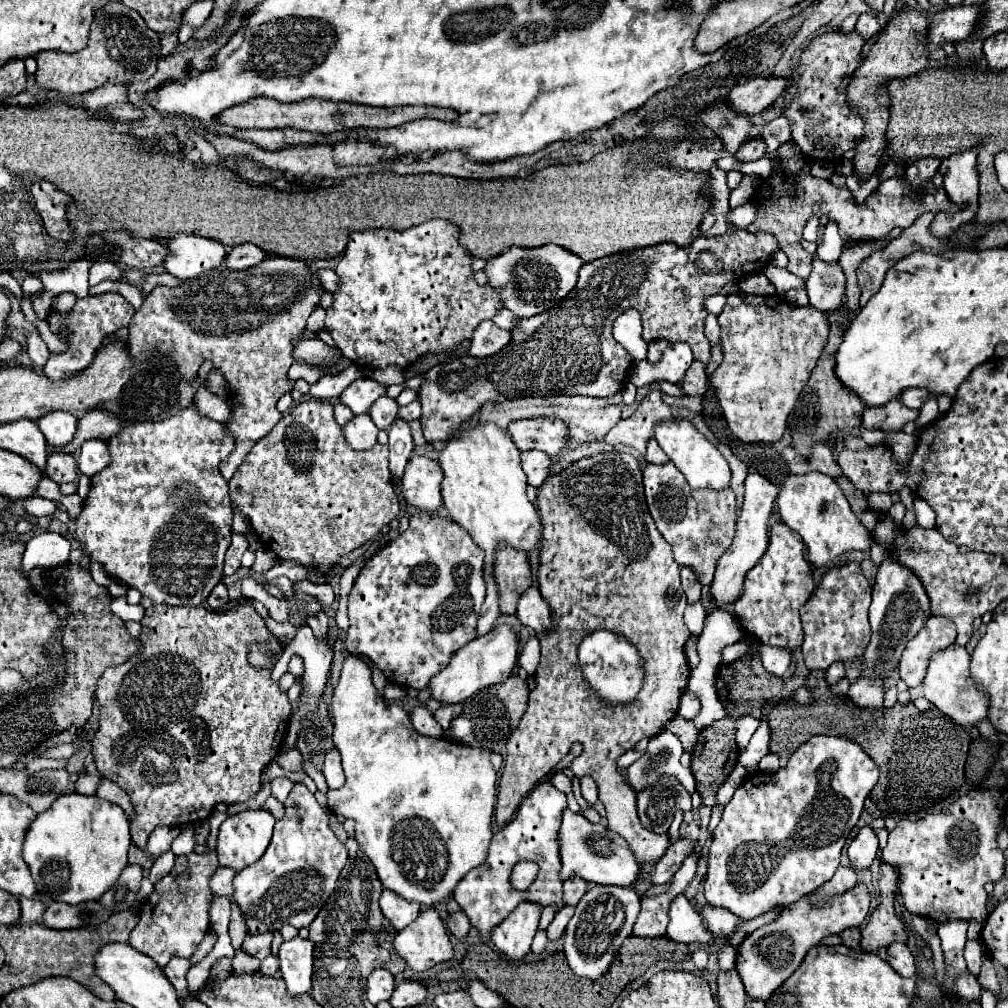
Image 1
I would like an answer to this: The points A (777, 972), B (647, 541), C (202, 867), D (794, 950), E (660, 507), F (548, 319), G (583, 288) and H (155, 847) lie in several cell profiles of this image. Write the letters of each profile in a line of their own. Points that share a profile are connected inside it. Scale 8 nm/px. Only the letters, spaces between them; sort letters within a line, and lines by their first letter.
A D
B
C
E
F G
H

